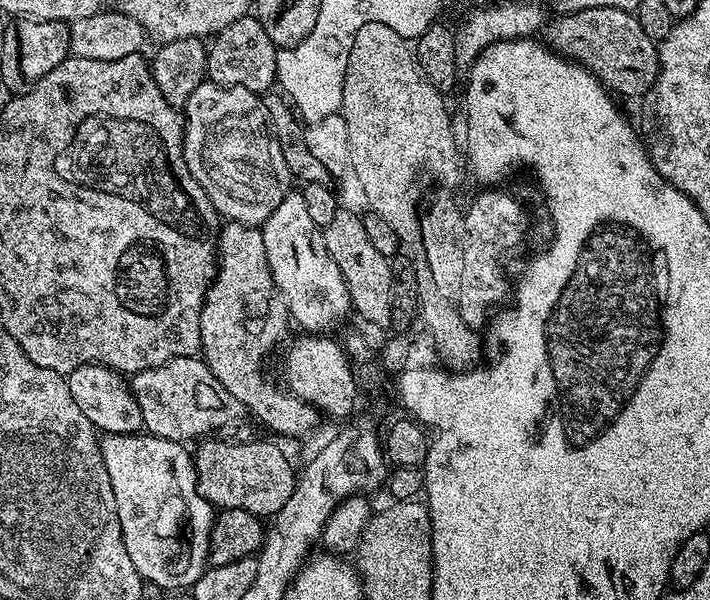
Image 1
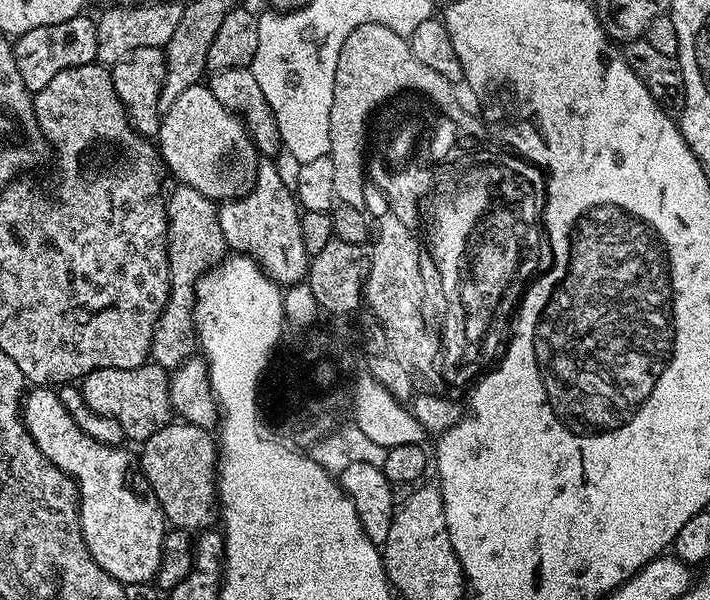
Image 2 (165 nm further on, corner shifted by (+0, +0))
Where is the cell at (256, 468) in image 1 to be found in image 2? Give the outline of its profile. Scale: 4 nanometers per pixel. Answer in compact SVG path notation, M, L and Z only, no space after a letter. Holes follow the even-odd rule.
M169 422L166 427L159 428L149 440L143 441L144 448L138 452L138 468L144 471L148 479L147 487L151 495L164 511L165 521L172 528L185 530L208 530L218 520L218 440L207 428L199 428L183 422Z

